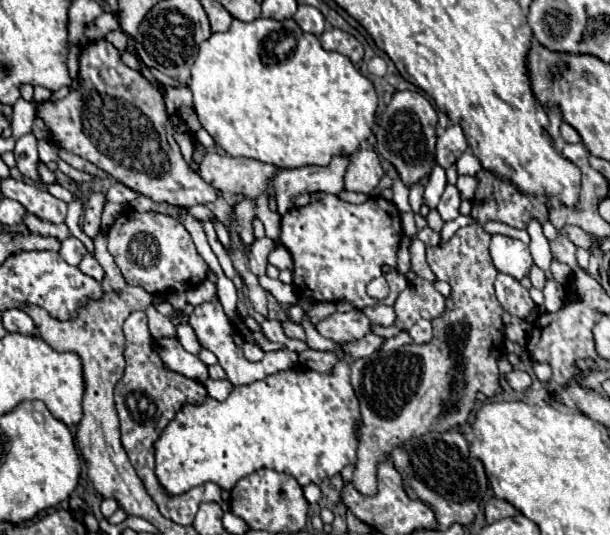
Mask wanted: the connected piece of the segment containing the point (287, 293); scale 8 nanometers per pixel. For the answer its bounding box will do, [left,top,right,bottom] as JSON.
[260,275,298,305]

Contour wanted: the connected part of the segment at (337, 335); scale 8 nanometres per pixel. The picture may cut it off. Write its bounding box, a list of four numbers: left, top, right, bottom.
[316,309,370,343]

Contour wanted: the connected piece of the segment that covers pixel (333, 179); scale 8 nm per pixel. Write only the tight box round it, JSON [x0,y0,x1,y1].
[268,155,352,215]

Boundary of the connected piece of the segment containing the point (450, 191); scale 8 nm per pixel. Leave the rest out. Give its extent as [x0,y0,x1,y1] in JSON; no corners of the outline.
[438,185,460,221]

